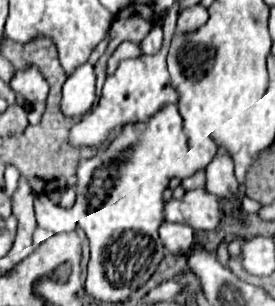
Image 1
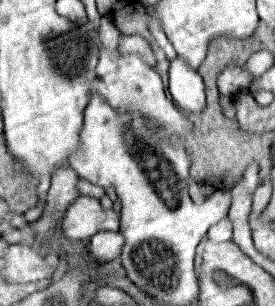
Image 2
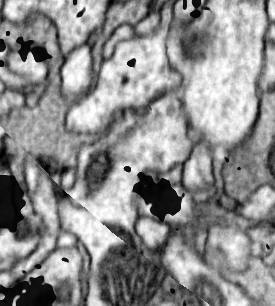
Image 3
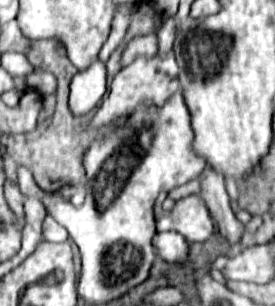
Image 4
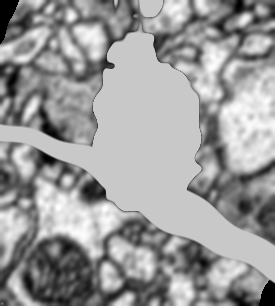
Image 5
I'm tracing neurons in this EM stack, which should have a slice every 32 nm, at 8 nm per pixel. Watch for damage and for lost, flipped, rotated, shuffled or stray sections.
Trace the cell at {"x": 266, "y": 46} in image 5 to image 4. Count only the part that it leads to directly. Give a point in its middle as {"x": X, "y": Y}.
{"x": 207, "y": 4}

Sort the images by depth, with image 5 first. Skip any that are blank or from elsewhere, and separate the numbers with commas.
5, 3, 1, 2, 4

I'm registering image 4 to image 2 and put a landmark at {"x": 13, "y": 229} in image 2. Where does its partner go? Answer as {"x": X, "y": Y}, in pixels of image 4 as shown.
{"x": 261, "y": 229}

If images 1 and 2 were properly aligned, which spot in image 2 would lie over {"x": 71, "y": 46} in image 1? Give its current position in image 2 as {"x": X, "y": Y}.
{"x": 193, "y": 39}

